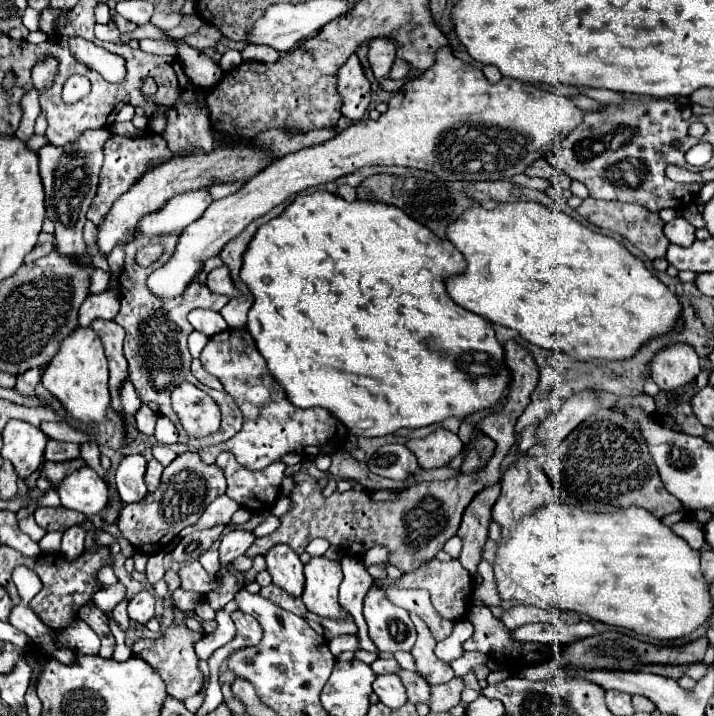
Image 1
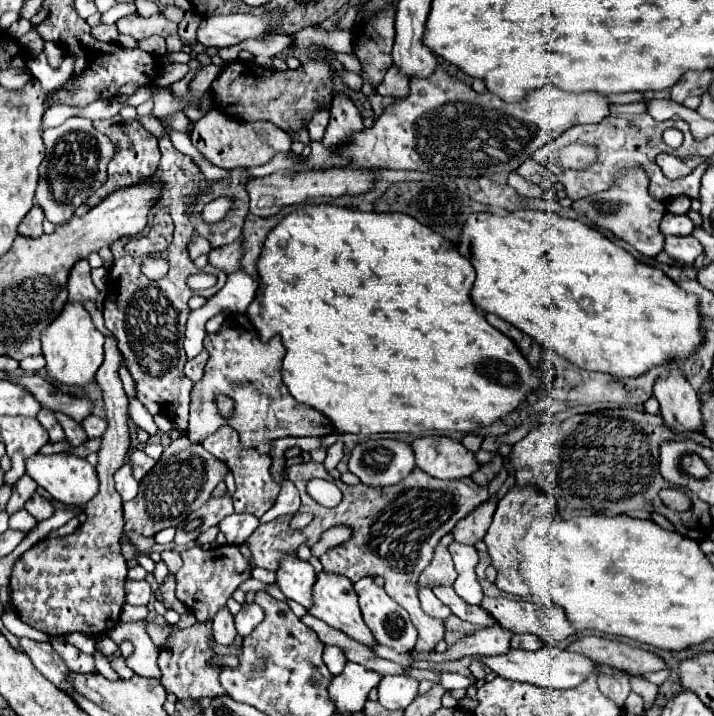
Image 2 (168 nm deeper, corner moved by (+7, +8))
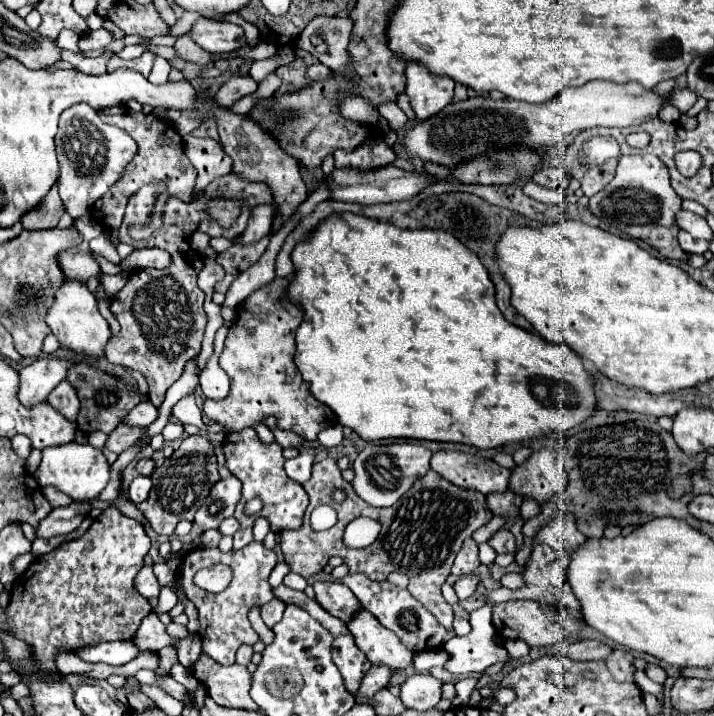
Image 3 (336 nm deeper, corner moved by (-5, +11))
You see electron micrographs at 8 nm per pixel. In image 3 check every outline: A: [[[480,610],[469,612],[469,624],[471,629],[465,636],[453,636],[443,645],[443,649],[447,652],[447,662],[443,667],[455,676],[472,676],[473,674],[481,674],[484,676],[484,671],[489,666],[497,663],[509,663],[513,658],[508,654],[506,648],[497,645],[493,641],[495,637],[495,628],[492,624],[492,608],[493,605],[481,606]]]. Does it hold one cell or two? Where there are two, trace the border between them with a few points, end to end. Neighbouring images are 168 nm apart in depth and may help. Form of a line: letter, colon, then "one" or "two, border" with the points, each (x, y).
A: one

